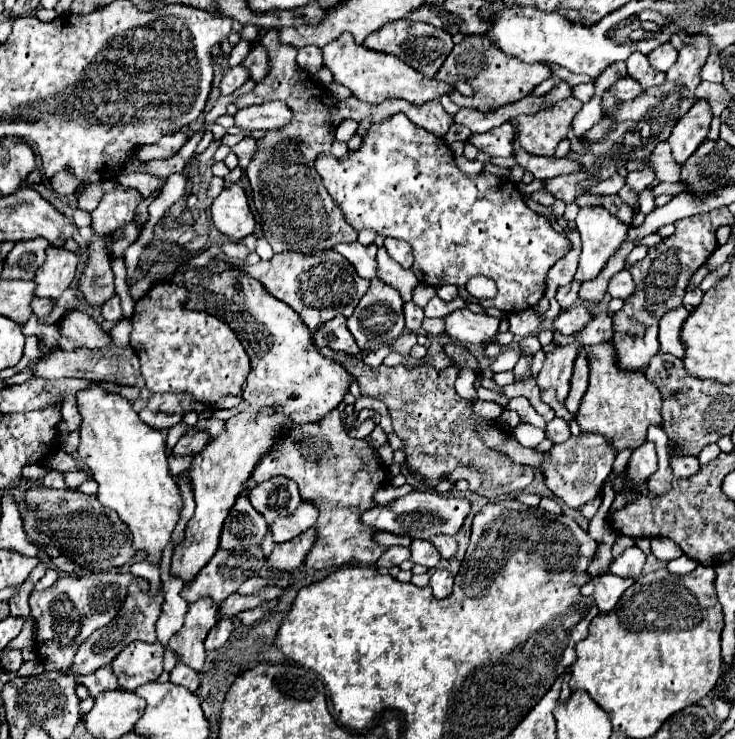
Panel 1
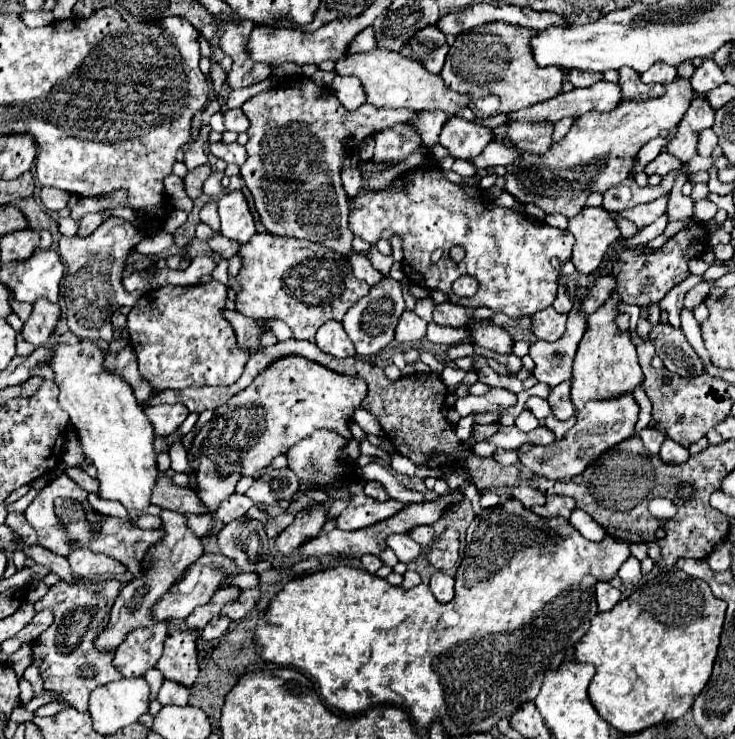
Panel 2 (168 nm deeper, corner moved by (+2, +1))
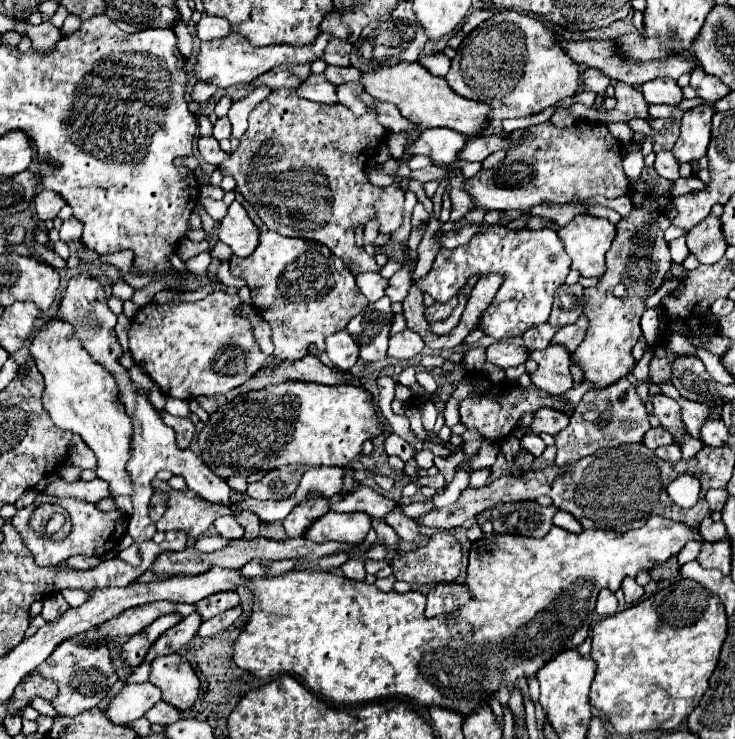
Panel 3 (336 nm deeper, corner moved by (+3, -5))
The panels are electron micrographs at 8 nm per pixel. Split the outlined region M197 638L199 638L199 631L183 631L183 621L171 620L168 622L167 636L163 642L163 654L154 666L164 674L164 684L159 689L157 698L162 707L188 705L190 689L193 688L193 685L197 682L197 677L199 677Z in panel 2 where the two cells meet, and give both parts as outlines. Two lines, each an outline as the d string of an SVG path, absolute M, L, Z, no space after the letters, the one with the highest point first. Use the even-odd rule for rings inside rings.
M183 621L168 622L163 654L154 666L164 674L164 681L173 681L185 688L193 688L199 677L197 638L199 631L183 631Z
M164 681L160 692L158 692L158 702L162 707L173 706L186 706L190 697L191 690L185 688L182 685L178 685L177 682Z

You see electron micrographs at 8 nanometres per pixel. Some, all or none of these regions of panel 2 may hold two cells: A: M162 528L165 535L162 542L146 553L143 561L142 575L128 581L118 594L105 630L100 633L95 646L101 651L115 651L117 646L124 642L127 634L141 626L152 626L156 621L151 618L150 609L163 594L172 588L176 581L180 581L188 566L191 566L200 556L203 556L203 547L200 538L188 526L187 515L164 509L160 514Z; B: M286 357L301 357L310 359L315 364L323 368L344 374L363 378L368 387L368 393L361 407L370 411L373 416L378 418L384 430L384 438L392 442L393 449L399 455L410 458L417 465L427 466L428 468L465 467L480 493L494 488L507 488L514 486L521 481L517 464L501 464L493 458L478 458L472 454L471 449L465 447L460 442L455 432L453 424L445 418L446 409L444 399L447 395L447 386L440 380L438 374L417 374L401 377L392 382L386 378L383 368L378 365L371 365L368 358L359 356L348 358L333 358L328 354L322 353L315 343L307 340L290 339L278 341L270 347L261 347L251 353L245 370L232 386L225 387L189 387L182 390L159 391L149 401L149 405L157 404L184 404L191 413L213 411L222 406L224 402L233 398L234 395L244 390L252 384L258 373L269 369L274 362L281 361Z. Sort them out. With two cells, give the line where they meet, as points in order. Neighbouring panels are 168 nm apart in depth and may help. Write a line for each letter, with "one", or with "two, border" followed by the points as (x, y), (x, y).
A: one
B: one

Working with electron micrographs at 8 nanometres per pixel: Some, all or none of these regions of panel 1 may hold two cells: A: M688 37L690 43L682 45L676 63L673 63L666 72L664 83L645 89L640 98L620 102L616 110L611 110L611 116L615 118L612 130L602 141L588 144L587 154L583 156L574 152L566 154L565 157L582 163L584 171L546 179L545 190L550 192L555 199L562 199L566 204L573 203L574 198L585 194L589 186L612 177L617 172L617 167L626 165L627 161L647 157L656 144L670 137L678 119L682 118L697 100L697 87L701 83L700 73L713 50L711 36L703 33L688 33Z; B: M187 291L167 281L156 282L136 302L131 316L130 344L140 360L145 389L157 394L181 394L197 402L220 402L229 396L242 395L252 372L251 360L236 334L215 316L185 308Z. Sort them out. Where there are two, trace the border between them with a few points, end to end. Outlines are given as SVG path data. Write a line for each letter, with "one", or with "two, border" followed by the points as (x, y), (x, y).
A: one
B: one

